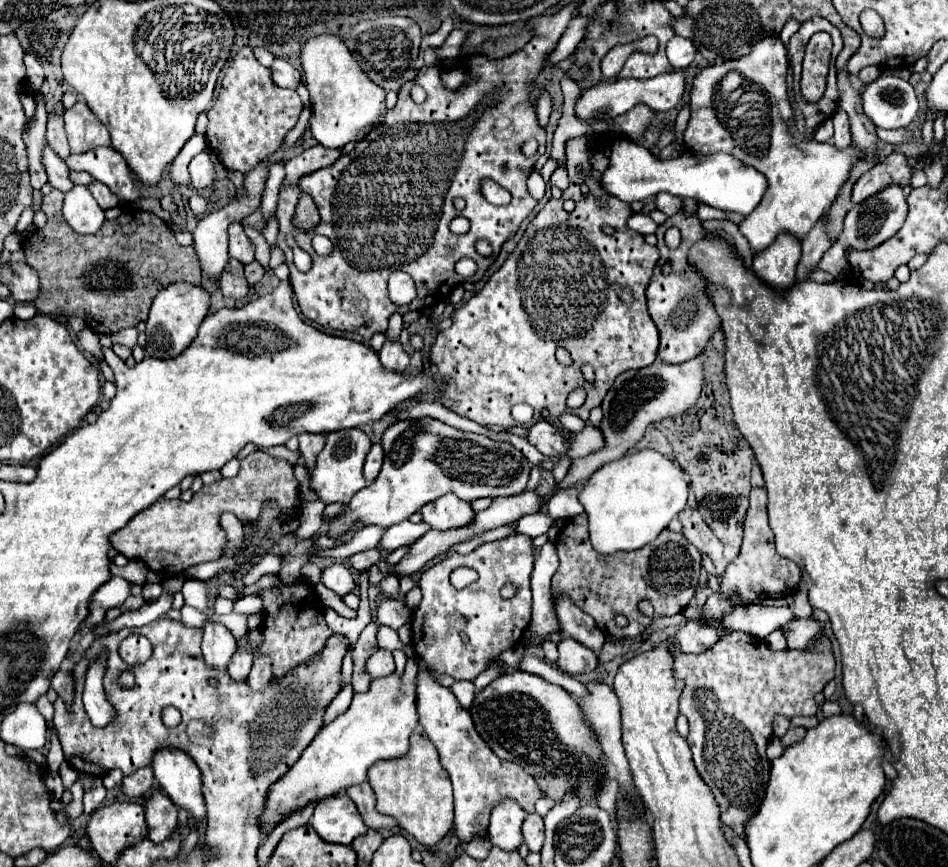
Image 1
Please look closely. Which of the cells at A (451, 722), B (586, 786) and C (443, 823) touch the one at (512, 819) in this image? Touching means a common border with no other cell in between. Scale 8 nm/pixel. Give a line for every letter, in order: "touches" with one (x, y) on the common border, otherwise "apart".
A: touches (498, 802)
B: apart
C: apart

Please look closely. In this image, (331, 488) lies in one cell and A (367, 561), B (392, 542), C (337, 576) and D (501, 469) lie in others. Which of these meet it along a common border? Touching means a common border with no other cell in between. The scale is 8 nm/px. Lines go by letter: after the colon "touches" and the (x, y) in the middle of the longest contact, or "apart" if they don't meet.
A: apart
B: apart
C: apart
D: touches (356, 491)

